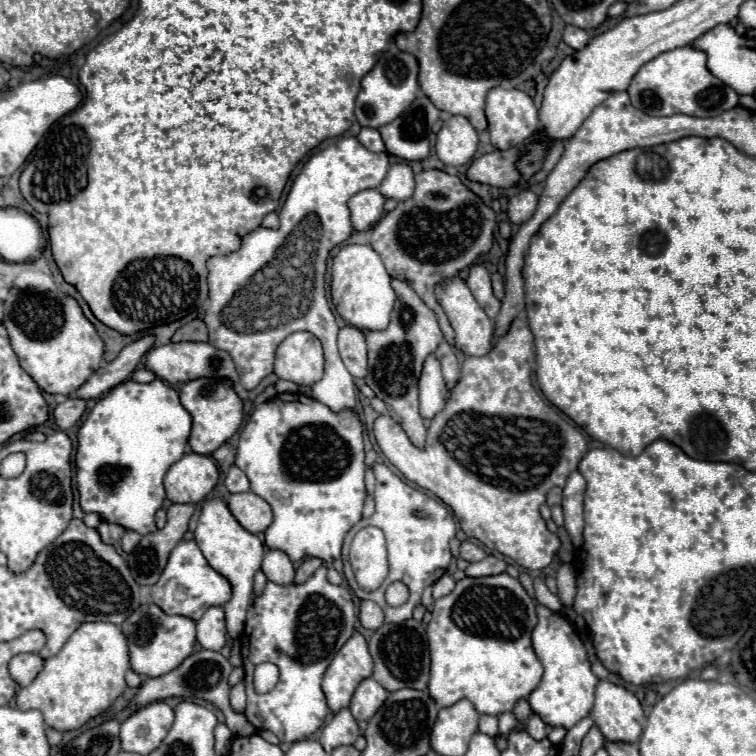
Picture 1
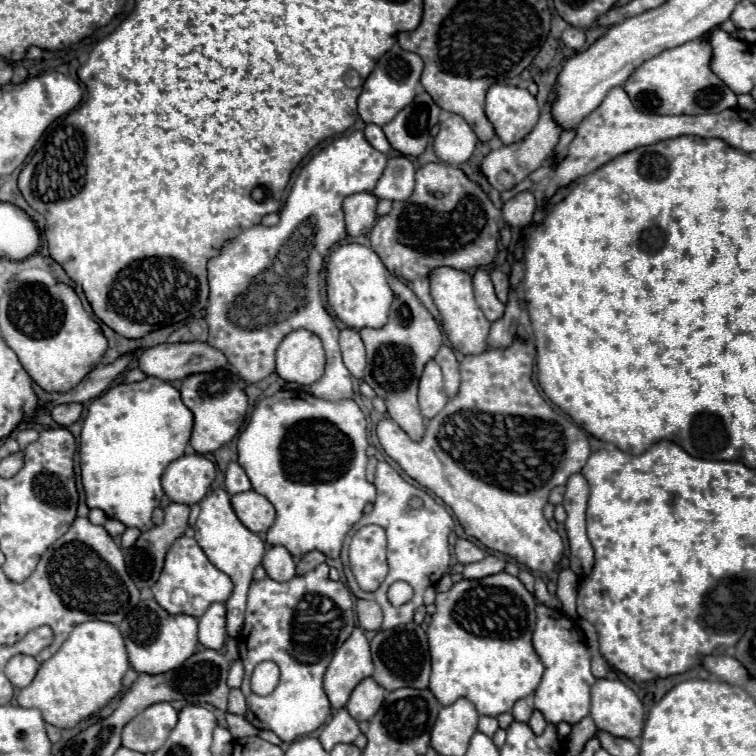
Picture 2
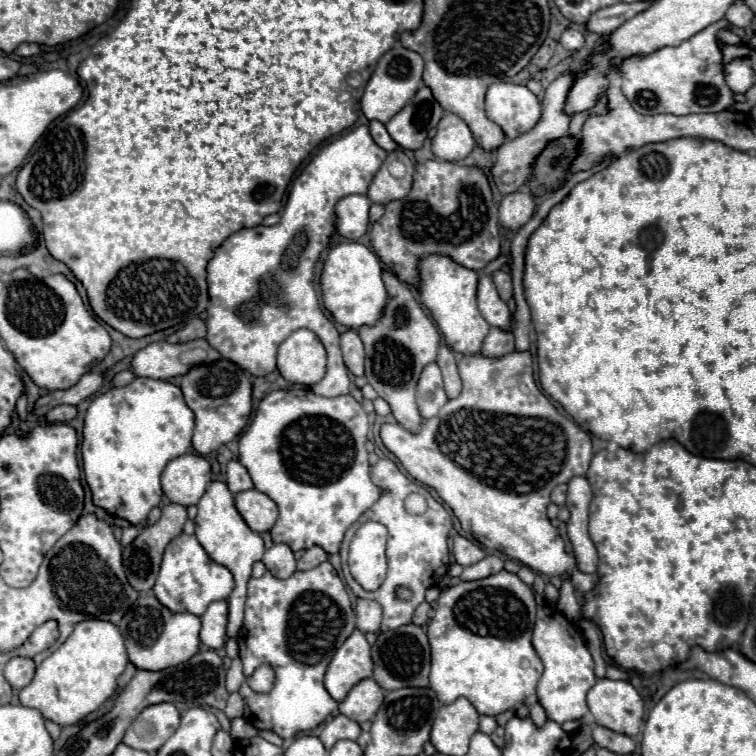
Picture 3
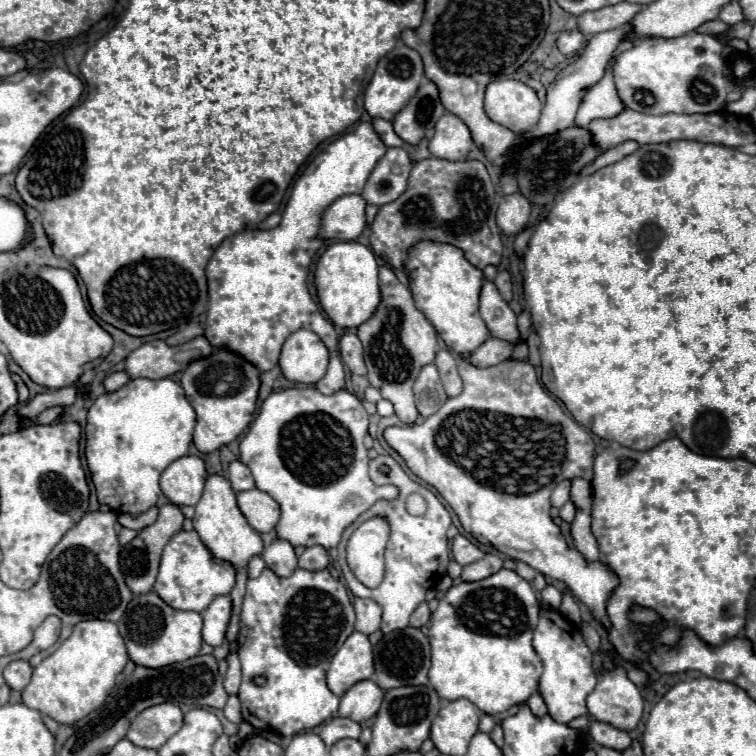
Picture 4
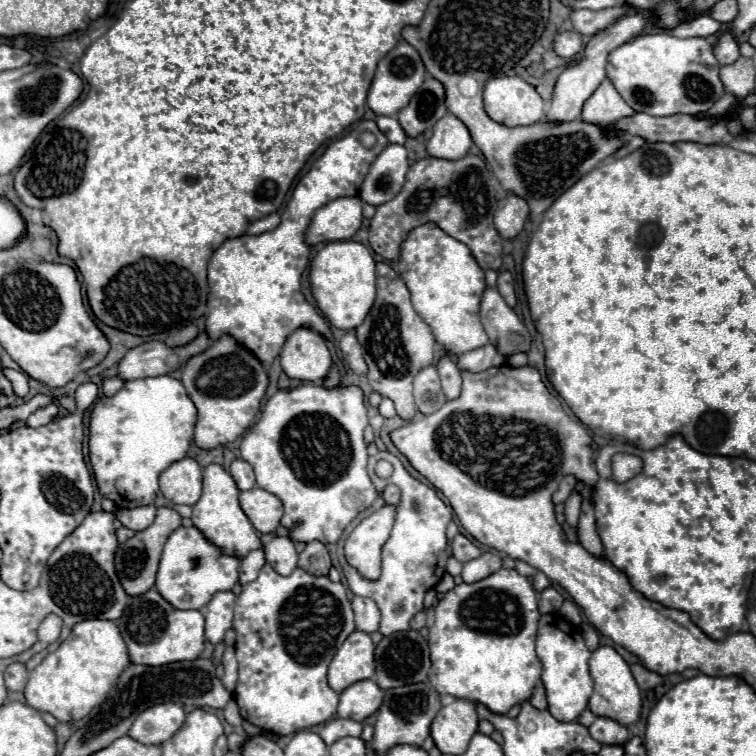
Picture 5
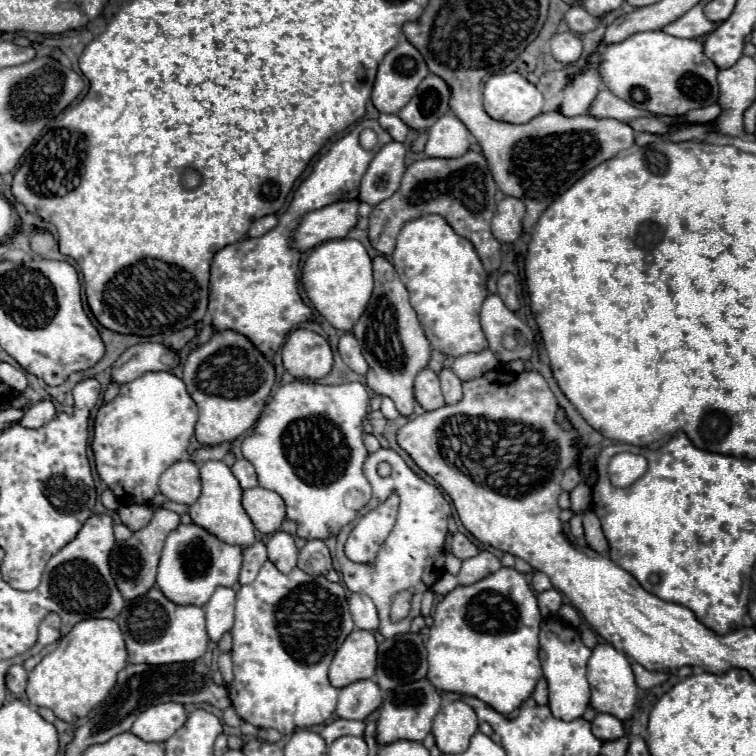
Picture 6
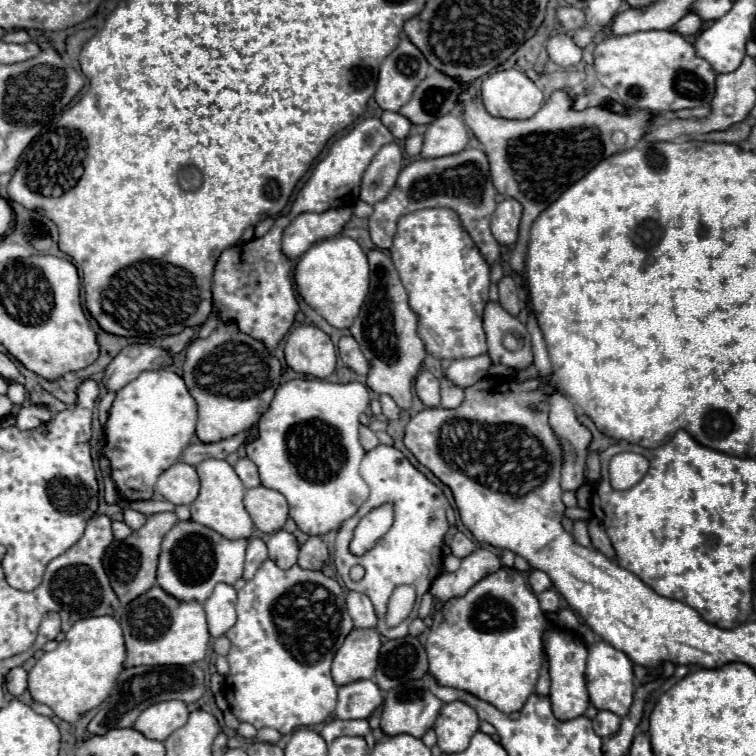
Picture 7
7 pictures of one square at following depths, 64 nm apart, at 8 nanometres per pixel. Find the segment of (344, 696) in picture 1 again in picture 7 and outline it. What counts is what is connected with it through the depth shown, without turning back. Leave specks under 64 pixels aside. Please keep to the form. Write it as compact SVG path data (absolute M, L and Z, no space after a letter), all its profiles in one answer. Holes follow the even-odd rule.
M354 628L332 662L332 680L336 686L344 686L362 678L372 678L378 664L380 638L376 630Z

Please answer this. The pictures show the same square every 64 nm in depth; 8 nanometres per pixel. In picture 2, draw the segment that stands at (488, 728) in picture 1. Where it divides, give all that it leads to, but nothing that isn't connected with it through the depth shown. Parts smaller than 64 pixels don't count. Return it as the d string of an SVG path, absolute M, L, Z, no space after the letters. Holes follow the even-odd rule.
M480 716L480 724L478 730L486 736L494 736L494 732L498 730L498 720L494 716Z

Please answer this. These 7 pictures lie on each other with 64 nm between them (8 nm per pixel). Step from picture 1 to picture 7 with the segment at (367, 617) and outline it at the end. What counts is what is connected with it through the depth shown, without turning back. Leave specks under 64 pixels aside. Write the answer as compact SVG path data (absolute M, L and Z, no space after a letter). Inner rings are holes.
M348 592L346 604L348 604L348 612L354 620L354 628L376 628L378 618L376 618L374 606L366 594Z

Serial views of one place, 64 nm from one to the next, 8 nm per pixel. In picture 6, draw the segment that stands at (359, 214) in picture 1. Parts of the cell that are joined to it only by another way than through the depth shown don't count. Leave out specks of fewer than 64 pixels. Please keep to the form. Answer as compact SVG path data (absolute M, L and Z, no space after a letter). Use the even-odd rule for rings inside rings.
M358 200L334 202L320 210L302 216L298 230L294 232L294 246L308 252L324 240L346 238L358 222Z

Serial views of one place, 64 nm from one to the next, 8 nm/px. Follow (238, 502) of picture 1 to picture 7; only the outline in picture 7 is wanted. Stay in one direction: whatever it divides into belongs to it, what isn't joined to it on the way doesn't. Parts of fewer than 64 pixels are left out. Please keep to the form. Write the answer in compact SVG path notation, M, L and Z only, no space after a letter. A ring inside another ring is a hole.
M256 486L246 490L244 506L254 526L264 534L272 534L280 530L288 518L286 498L280 492L270 490L266 486Z

